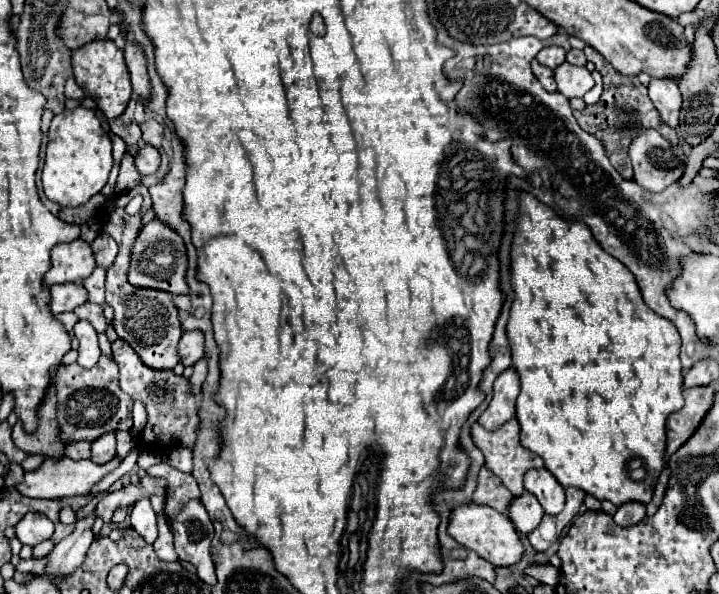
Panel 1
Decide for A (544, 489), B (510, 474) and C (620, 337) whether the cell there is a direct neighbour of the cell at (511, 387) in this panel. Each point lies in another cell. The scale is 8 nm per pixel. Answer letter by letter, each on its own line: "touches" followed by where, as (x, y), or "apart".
A: apart
B: touches (493, 429)
C: touches (519, 388)

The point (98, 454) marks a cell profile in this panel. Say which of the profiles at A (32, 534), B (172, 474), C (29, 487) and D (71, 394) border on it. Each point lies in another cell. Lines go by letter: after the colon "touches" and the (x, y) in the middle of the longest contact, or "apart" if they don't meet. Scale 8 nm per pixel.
A: apart
B: apart
C: touches (102, 464)
D: touches (102, 435)

